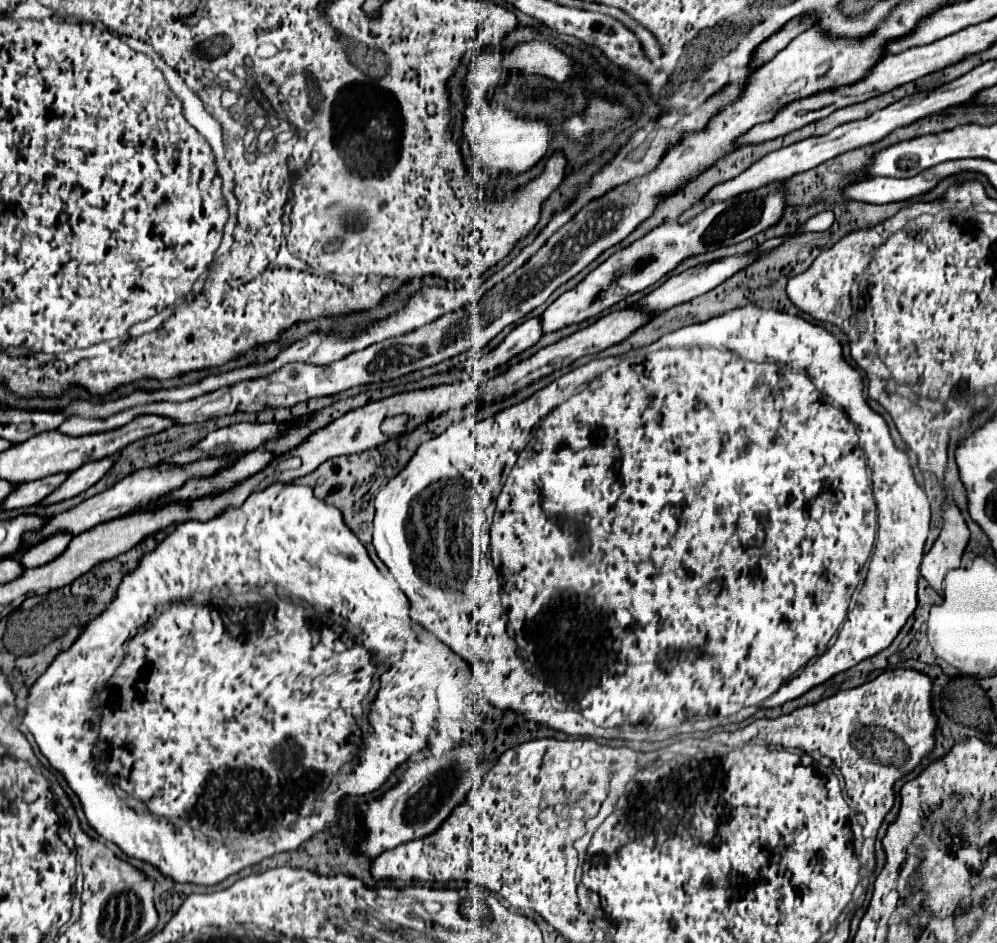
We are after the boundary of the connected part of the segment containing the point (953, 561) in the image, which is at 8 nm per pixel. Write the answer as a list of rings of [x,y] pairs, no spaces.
[[[958,507],[944,509],[944,527],[940,537],[936,539],[934,547],[928,551],[920,565],[922,577],[928,581],[928,585],[942,595],[942,581],[948,571],[960,567],[962,551],[968,543],[970,531],[958,511]]]

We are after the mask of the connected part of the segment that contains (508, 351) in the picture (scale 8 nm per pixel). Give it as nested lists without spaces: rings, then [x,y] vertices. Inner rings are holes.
[[[526,319],[522,325],[512,329],[512,333],[506,335],[506,339],[486,353],[482,357],[482,373],[488,373],[504,363],[508,363],[512,357],[520,355],[522,351],[530,349],[540,339],[540,319]]]

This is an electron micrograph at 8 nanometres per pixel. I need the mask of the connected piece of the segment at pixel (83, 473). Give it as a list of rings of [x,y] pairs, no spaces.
[[[108,457],[108,459],[100,459],[100,461],[92,461],[88,465],[82,465],[80,469],[72,471],[66,481],[56,489],[52,491],[40,505],[42,507],[48,507],[48,505],[54,505],[54,503],[60,503],[60,501],[66,501],[70,497],[76,497],[80,495],[82,491],[90,489],[96,481],[100,481],[100,477],[104,477],[104,473],[110,469],[110,465],[114,465],[114,457]]]

